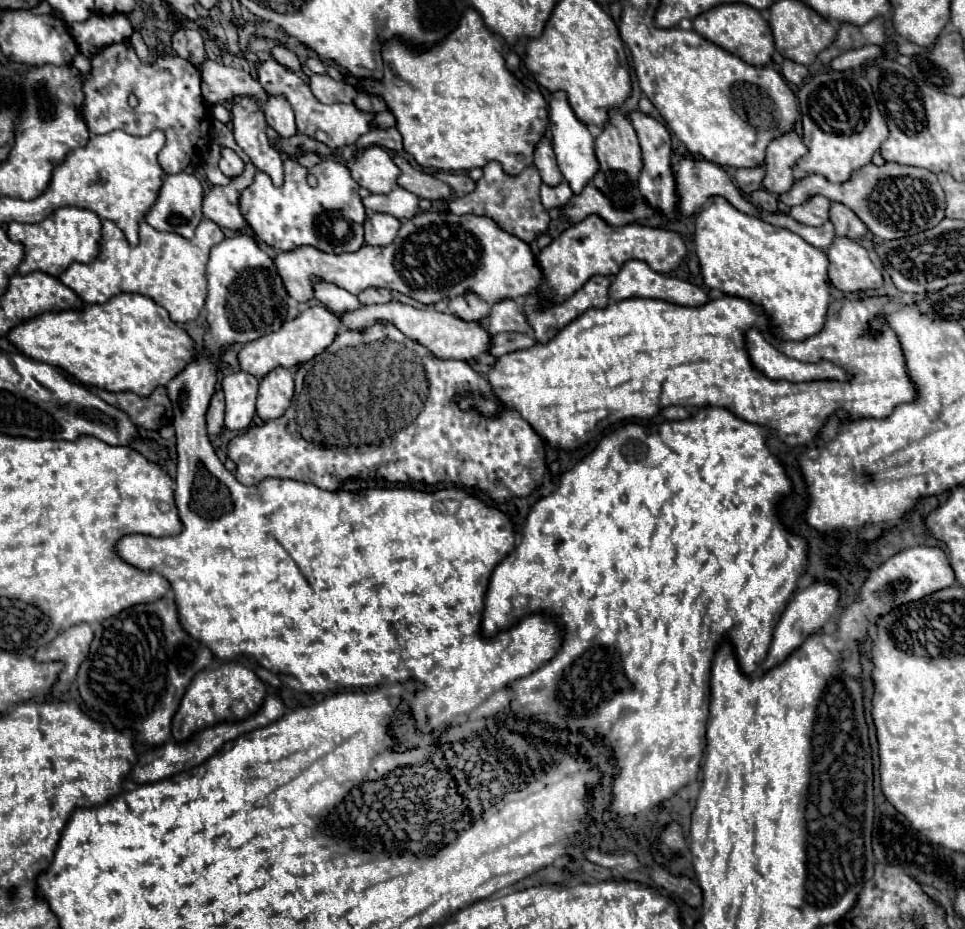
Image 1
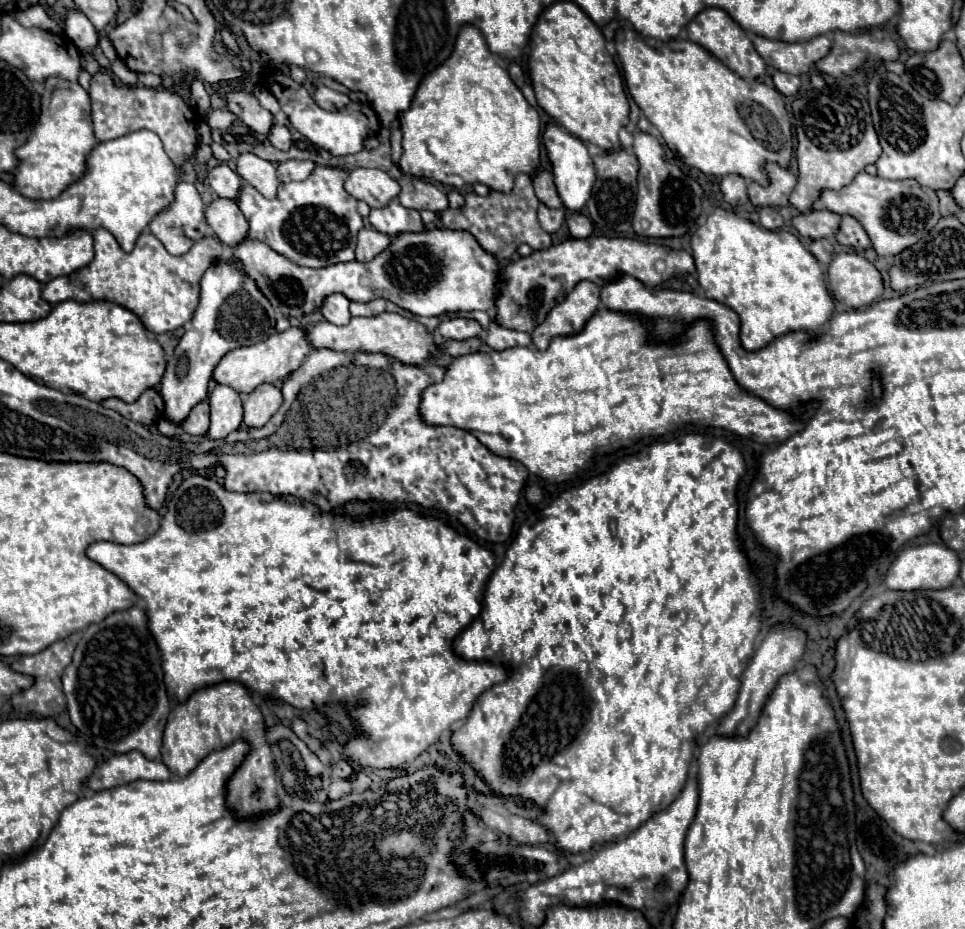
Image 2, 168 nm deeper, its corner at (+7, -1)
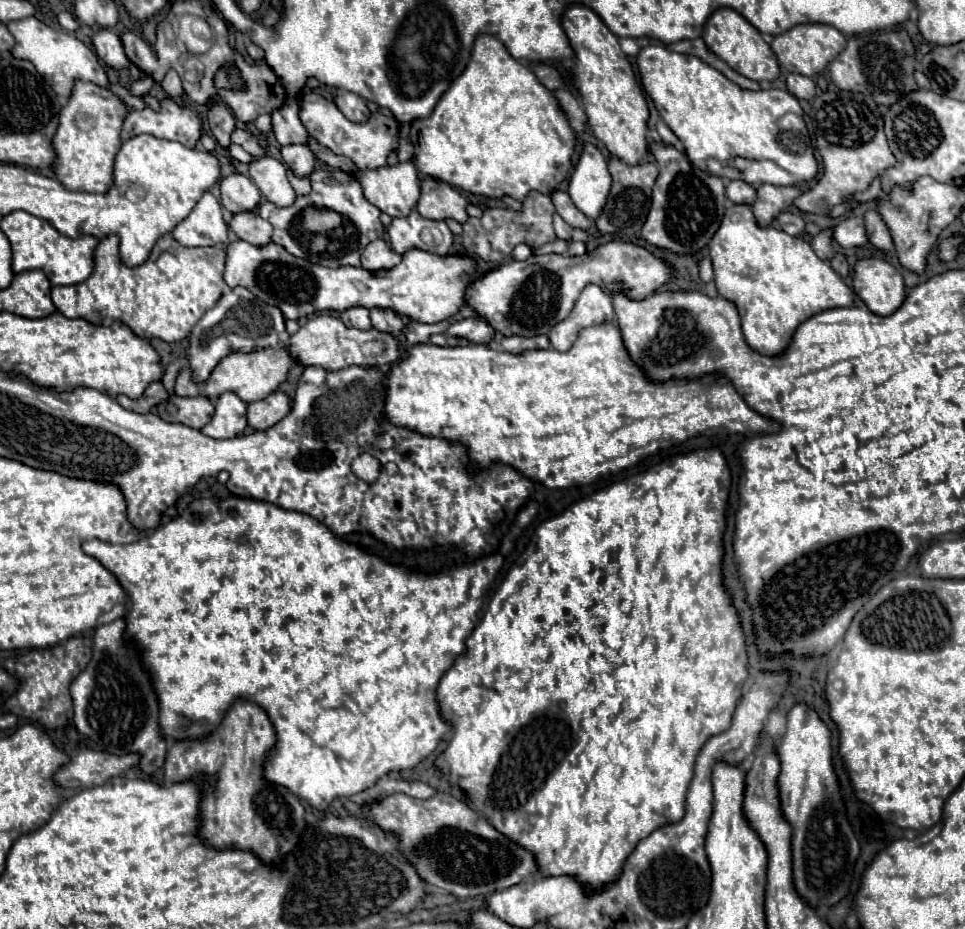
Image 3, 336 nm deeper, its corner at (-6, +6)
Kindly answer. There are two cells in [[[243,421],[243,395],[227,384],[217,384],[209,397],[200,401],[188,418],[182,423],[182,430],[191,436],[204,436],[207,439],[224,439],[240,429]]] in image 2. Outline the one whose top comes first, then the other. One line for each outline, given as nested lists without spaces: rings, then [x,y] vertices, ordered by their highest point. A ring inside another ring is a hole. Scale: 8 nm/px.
[[[217,384],[208,397],[210,429],[207,439],[224,439],[240,429],[243,421],[243,395],[227,384]]]
[[[209,399],[200,401],[192,408],[188,418],[182,423],[182,430],[191,436],[207,437],[211,423],[210,411]]]

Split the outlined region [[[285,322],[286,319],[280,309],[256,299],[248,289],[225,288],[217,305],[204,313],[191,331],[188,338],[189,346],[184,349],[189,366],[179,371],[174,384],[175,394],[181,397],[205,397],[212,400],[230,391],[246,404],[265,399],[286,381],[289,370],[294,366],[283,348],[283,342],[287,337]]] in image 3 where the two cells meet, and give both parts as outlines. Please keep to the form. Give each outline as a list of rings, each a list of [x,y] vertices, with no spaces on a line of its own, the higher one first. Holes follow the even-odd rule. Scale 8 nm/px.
[[[236,287],[225,288],[217,305],[204,313],[193,327],[189,336],[189,346],[184,349],[193,372],[193,379],[201,383],[208,379],[219,361],[233,353],[251,353],[257,350],[283,346],[287,337],[284,319],[280,309],[265,304],[251,294],[248,289]]]
[[[283,346],[266,348],[251,353],[233,353],[219,361],[207,380],[197,383],[193,379],[190,366],[183,367],[175,379],[175,394],[181,397],[205,397],[217,399],[222,393],[235,393],[241,401],[248,404],[261,401],[275,392],[279,385],[286,381],[289,370],[294,366]]]

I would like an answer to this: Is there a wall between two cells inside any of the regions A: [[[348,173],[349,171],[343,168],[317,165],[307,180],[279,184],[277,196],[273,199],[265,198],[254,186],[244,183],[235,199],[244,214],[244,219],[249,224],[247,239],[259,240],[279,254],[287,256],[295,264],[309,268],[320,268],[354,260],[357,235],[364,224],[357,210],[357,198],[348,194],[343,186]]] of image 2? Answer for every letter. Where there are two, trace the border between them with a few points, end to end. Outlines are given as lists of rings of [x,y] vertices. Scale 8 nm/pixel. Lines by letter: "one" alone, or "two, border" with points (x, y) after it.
A: one

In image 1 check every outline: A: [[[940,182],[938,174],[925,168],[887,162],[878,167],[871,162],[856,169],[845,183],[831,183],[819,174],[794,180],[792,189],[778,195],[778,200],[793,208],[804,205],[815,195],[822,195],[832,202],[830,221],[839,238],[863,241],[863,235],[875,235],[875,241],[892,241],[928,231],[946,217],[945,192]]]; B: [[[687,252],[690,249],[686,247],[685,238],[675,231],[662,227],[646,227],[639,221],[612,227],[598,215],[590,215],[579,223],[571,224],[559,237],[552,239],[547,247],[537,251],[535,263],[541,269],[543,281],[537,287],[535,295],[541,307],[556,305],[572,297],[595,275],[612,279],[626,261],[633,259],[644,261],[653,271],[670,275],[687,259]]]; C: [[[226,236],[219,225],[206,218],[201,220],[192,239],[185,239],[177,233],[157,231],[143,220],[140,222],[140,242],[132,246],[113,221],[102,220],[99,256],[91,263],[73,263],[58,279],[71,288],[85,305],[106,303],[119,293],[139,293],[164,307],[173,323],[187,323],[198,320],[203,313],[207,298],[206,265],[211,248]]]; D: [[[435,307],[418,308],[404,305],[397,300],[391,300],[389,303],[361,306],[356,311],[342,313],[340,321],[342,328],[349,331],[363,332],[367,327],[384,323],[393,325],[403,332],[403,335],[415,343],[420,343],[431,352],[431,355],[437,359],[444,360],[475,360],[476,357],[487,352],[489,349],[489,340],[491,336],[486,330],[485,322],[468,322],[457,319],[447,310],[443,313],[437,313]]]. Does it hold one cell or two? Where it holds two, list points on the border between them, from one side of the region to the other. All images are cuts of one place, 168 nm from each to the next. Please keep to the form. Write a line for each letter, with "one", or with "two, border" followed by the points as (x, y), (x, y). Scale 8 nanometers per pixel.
A: two, border (832, 202), (844, 204), (864, 224), (869, 234)
B: one
C: one
D: one

